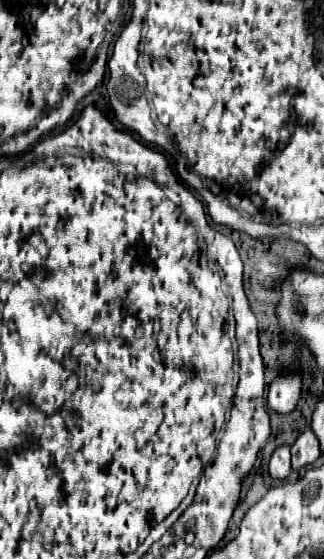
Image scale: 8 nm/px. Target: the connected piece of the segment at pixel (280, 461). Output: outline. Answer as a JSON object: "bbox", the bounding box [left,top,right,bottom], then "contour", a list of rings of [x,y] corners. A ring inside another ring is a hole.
{"bbox":[269,446,291,480],"contour":[[[281,446],[273,452],[271,460],[269,460],[269,474],[273,480],[285,480],[291,474],[291,454],[289,454],[289,446]]]}

